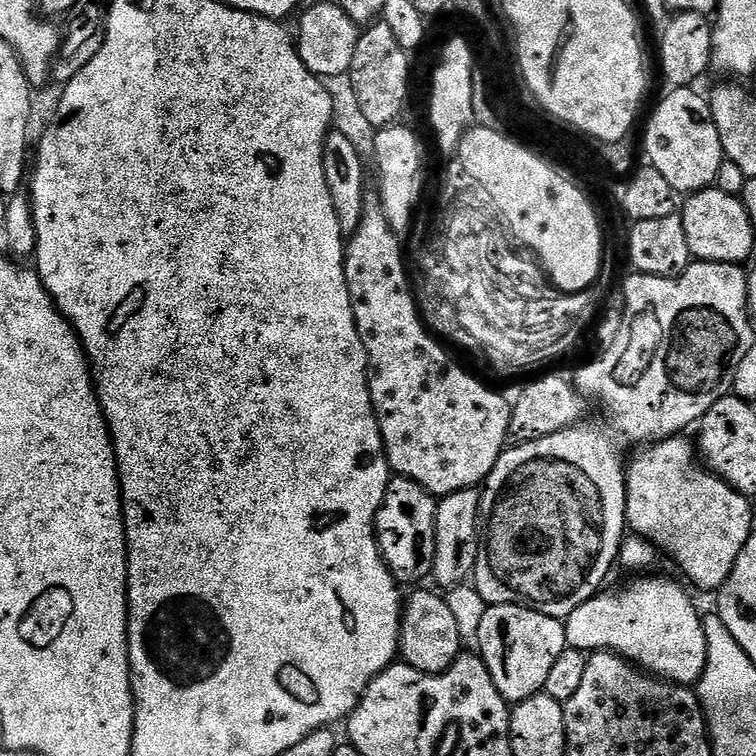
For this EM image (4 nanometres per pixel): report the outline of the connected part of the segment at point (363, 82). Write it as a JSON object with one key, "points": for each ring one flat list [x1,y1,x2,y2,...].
{"points":[[373,22,361,31,350,81,356,104,365,122,373,124,373,129,387,128,401,119,404,103,408,100,408,58,409,53,398,44,393,31,383,22]]}

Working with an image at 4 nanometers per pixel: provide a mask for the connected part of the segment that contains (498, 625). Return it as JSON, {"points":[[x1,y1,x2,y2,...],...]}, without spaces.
{"points":[[493,604,486,608,474,640,480,643,478,655,484,660,498,693,509,705,521,704,526,698,543,692,554,658,568,647,564,625,563,619,520,604]]}

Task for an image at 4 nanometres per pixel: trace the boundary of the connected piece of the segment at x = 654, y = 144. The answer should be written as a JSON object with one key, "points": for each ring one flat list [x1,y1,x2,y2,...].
{"points":[[672,88,669,93,669,96,653,110,652,117,648,120,642,152,643,155,644,152,648,155,647,163,650,167,658,170,658,174,662,174,666,182,670,182,675,192,678,194,701,192,702,189,715,185,718,178,718,166,722,166,722,162,726,159,722,138,718,138,718,126,714,126,712,105,705,97,703,100,692,88]]}

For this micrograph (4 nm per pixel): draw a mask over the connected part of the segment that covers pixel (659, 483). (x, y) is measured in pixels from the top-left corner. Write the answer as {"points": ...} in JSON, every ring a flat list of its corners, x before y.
{"points":[[677,434,669,436,667,439,658,440,641,447,636,457,629,459,626,464,626,524,635,535,655,544,661,553,669,552,676,559,676,564,697,584,700,588,705,588,709,594,715,593,730,578,734,570,734,562,738,562,738,554,742,554,742,546,754,535,752,528,752,504,753,501,747,496,743,496,738,490,734,490,723,478,717,476,715,472,709,470,698,459,698,448,695,443,687,440,687,435]]}

